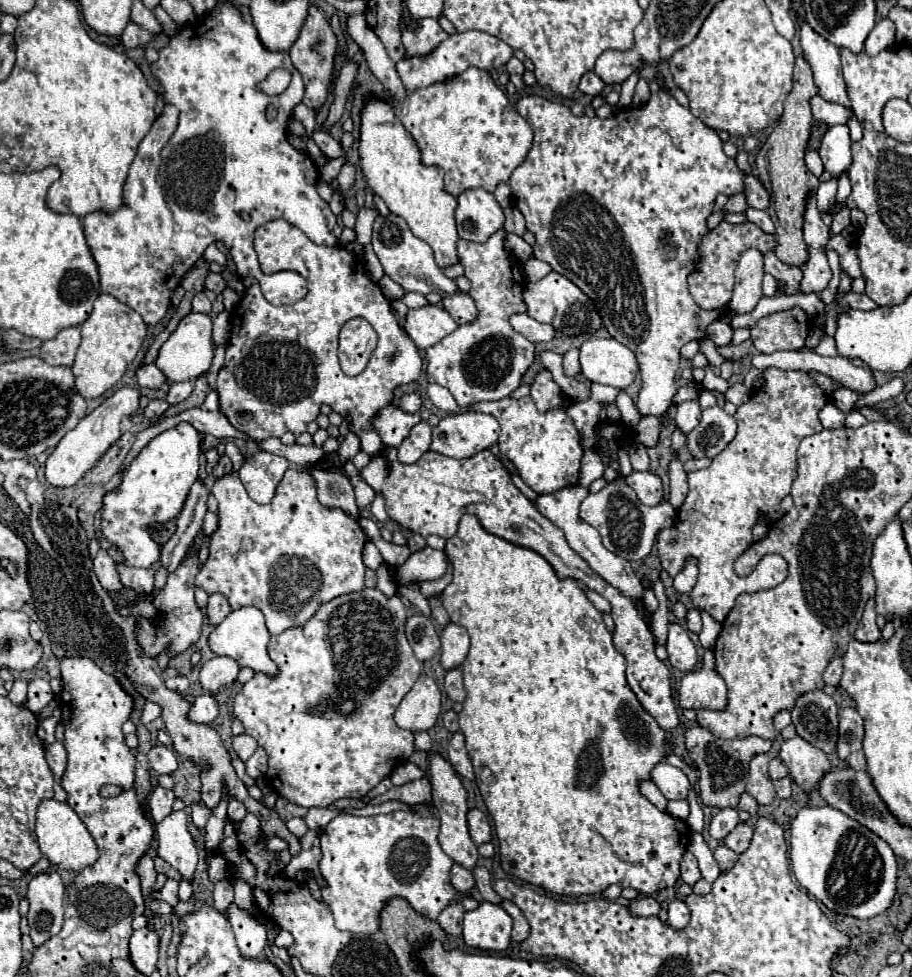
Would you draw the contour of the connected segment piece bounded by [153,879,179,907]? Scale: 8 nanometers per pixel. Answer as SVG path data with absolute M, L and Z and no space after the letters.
M167 879L167 883L163 885L163 889L157 891L157 893L153 893L153 897L155 897L155 899L161 899L161 901L167 901L171 907L175 907L175 905L179 903L177 889L179 889L179 881Z

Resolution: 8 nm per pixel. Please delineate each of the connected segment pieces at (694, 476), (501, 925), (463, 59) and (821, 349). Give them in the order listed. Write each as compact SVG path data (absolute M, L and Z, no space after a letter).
M765 369L763 385L733 415L739 425L735 439L707 469L689 473L689 495L677 513L677 523L657 535L661 565L669 575L679 573L689 557L701 561L697 585L689 595L697 609L705 609L719 623L739 595L761 591L749 579L737 577L733 563L753 543L751 529L759 521L759 511L779 519L779 503L797 477L797 447L801 439L823 429L819 411L825 403L827 395L809 373Z
M481 903L477 909L465 913L463 921L463 939L469 947L483 951L503 951L511 943L511 917L509 913L495 903Z
M465 31L465 33L451 35L449 39L439 43L427 55L407 57L407 59L399 61L397 63L397 71L399 71L399 77L401 77L407 93L411 93L415 89L429 87L429 85L433 85L437 81L451 79L451 77L463 73L469 67L479 67L479 69L485 69L485 71L499 69L501 65L507 63L509 57L513 57L513 49L505 41L501 41L499 37L493 37L493 35L483 33L483 31Z
M823 333L823 337L821 337L821 341L819 341L817 347L803 347L800 351L815 351L815 353L825 355L825 357L837 357L837 355L839 355L839 353L837 353L837 347L835 347L835 339L829 337L829 335L825 335L825 333Z

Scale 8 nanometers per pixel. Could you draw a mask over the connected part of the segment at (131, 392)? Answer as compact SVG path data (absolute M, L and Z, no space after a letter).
M121 387L115 391L107 401L103 401L95 411L91 411L81 423L71 429L55 447L55 451L49 455L45 463L45 477L51 485L57 487L73 487L95 463L97 457L113 443L119 439L119 421L125 415L131 415L139 407L139 391L137 389L127 389Z

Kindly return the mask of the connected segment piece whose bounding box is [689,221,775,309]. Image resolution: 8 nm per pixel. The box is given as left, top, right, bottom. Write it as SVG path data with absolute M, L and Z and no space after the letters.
M721 221L713 231L709 231L707 237L703 237L703 243L699 247L701 251L701 261L697 265L697 271L689 275L689 291L693 299L697 301L699 307L703 309L717 309L729 303L731 293L733 293L733 269L739 259L739 255L745 249L759 249L761 253L769 251L775 247L775 237L759 231L753 223L743 223L743 225L731 225L727 221Z

